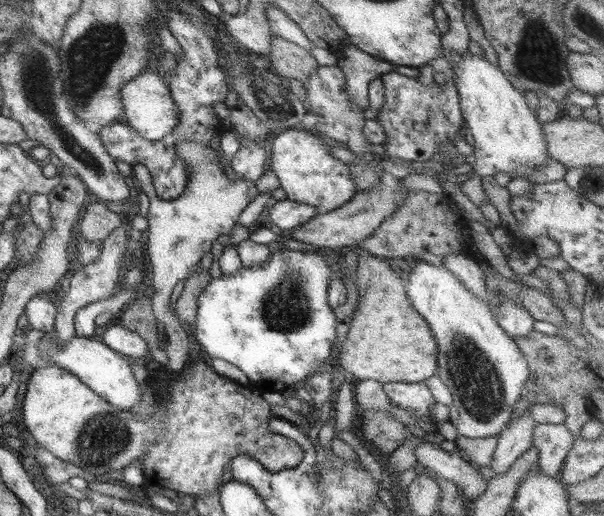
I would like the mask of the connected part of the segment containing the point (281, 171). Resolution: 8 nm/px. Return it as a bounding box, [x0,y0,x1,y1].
[272,128,356,214]

